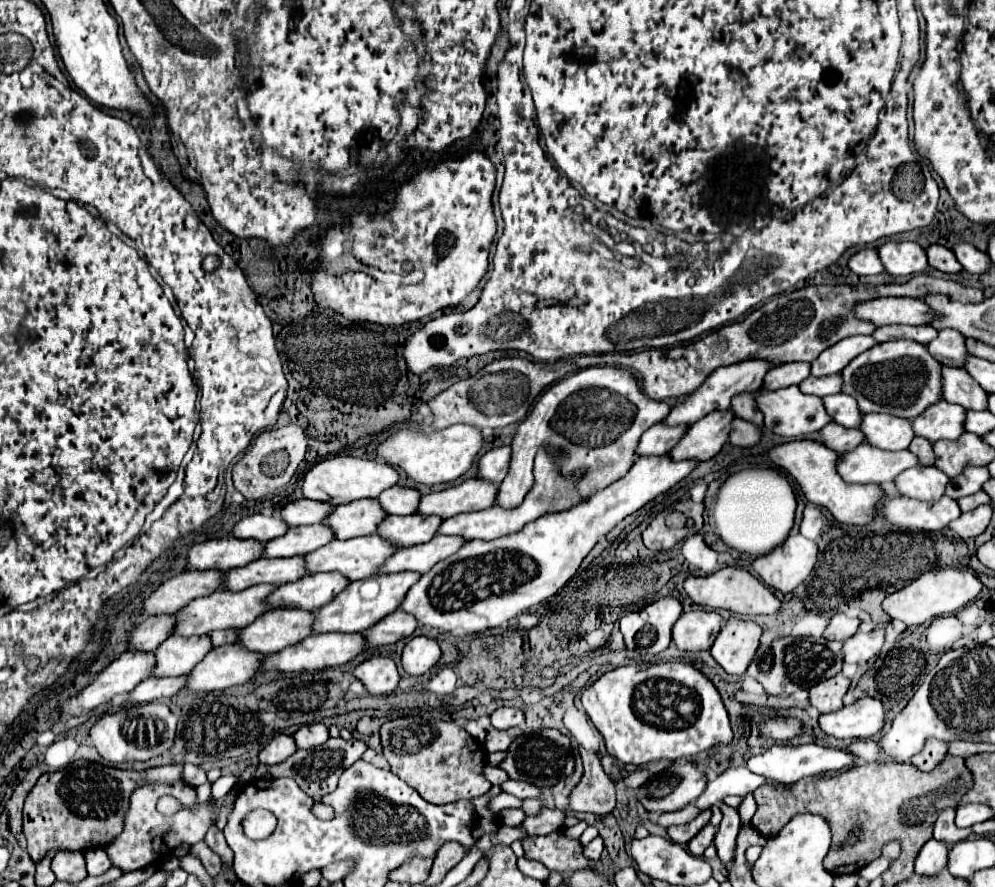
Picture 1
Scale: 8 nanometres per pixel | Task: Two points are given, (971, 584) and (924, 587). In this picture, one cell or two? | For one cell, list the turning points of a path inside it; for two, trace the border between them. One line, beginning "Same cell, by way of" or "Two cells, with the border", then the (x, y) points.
Same cell, by way of (947, 589)

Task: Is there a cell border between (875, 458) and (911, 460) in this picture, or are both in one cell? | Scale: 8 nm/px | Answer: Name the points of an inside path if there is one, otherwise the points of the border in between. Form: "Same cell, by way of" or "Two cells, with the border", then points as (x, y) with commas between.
Same cell, by way of (893, 458)

